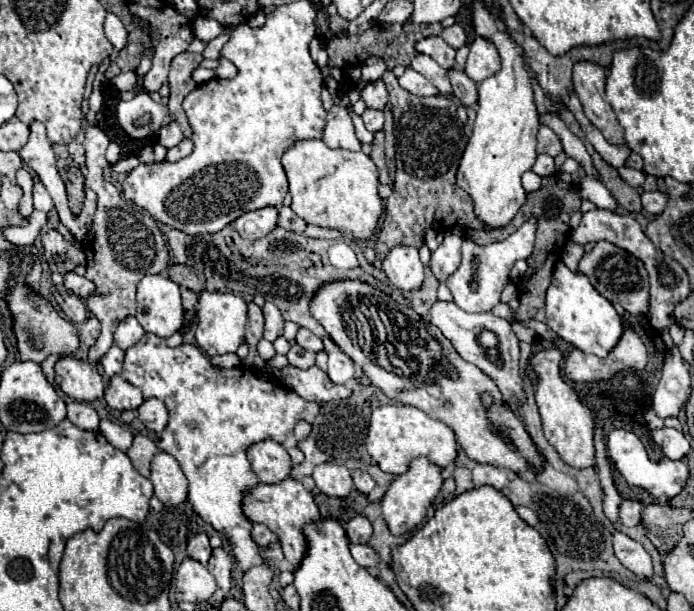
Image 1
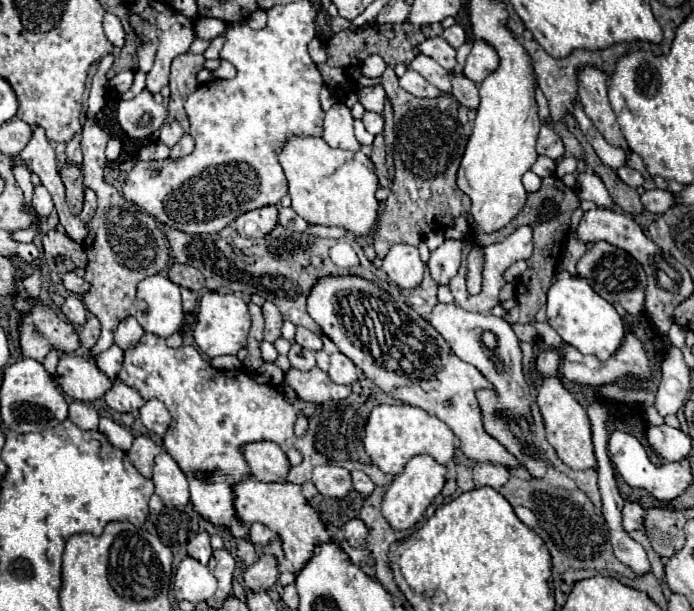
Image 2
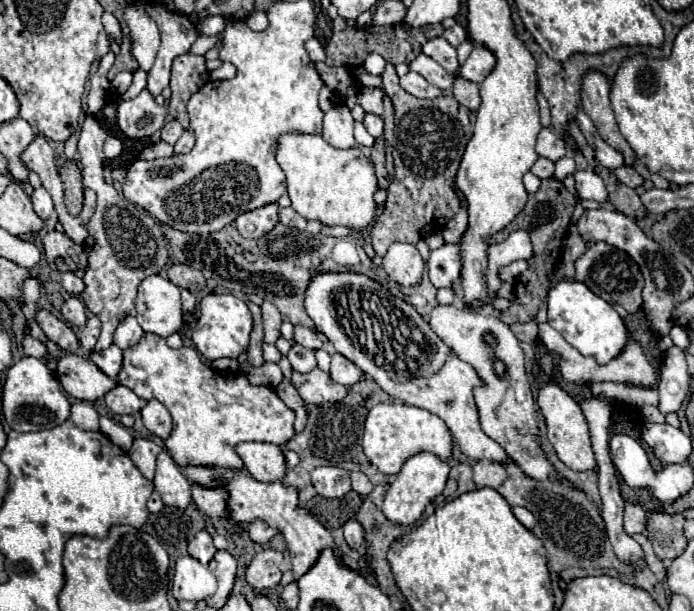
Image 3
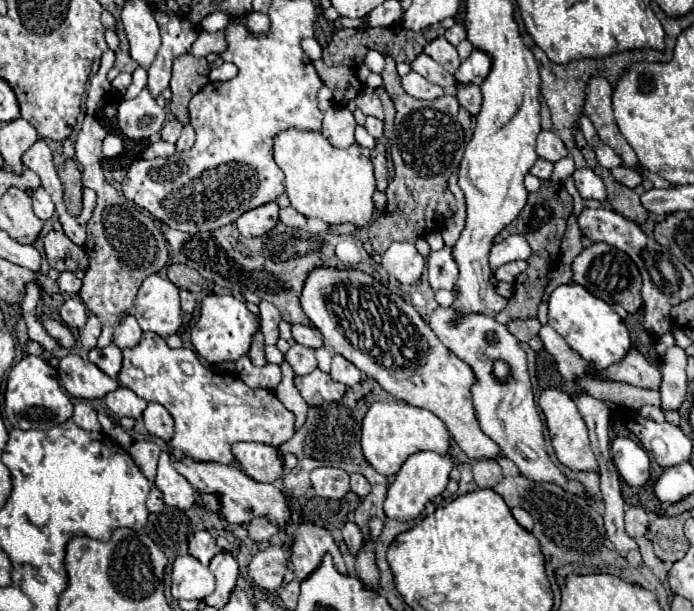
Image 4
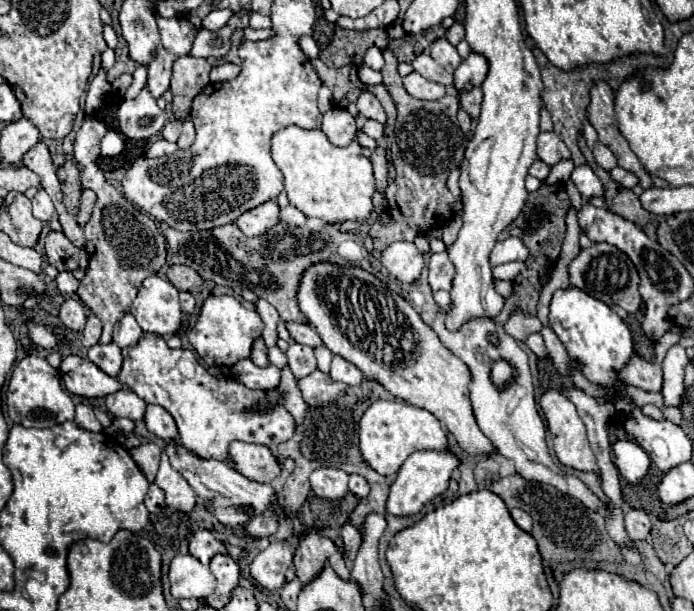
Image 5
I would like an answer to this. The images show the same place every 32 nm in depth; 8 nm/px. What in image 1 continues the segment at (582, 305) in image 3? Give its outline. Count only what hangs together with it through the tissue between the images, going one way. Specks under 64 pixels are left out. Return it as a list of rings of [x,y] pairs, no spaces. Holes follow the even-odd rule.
[[[558,264],[552,274],[552,284],[546,292],[546,318],[546,324],[562,340],[582,350],[584,354],[596,354],[600,358],[606,358],[614,350],[624,332],[622,318],[618,316],[614,306],[592,288],[586,276],[570,272],[564,264]]]

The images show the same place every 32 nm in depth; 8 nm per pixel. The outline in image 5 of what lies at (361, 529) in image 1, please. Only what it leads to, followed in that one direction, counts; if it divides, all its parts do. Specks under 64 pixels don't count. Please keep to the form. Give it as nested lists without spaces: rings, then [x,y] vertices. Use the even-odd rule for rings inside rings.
[[[344,524],[342,530],[340,530],[340,536],[344,540],[344,556],[348,556],[350,560],[354,560],[358,548],[360,548],[360,540],[362,540],[360,532],[352,524]]]

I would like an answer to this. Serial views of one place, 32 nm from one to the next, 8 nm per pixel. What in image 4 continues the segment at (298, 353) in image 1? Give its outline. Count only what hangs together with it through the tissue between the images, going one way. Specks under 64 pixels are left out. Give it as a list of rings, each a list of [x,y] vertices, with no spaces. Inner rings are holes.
[[[292,344],[290,350],[286,352],[286,360],[292,366],[296,376],[306,376],[312,370],[316,370],[316,358],[314,358],[314,350],[306,348],[302,344]]]

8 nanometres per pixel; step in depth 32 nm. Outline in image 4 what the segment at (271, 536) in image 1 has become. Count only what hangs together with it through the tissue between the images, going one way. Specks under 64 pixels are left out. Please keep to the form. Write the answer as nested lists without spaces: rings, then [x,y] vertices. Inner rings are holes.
[[[266,516],[254,518],[254,520],[248,524],[248,536],[250,536],[254,542],[268,540],[268,538],[274,536],[276,532],[278,532],[278,526],[276,526],[274,522],[270,522]]]

